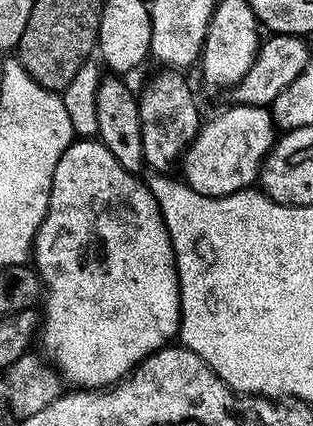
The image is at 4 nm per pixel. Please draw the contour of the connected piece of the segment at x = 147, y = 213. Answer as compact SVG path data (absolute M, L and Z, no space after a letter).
M99 140L73 141L72 145L66 148L62 160L58 160L58 168L54 168L52 187L48 193L48 211L38 228L36 239L32 241L30 258L46 291L42 298L44 346L52 357L51 365L58 371L61 379L65 383L73 382L71 385L76 388L99 390L115 386L121 378L127 378L133 373L148 355L156 350L163 350L180 332L180 285L170 236L155 196L149 192L147 185L138 179L140 178L135 173L127 171Z

